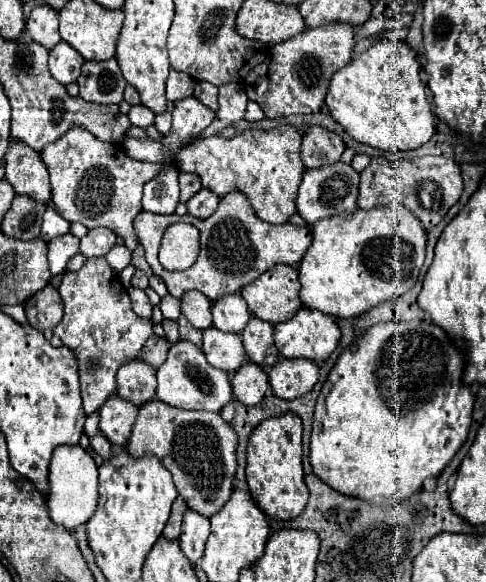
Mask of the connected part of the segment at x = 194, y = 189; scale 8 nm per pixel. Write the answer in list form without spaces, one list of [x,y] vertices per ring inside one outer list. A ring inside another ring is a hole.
[[[179,173],[179,187],[181,187],[181,201],[187,203],[195,193],[199,193],[199,189],[203,187],[199,177],[193,173]]]

